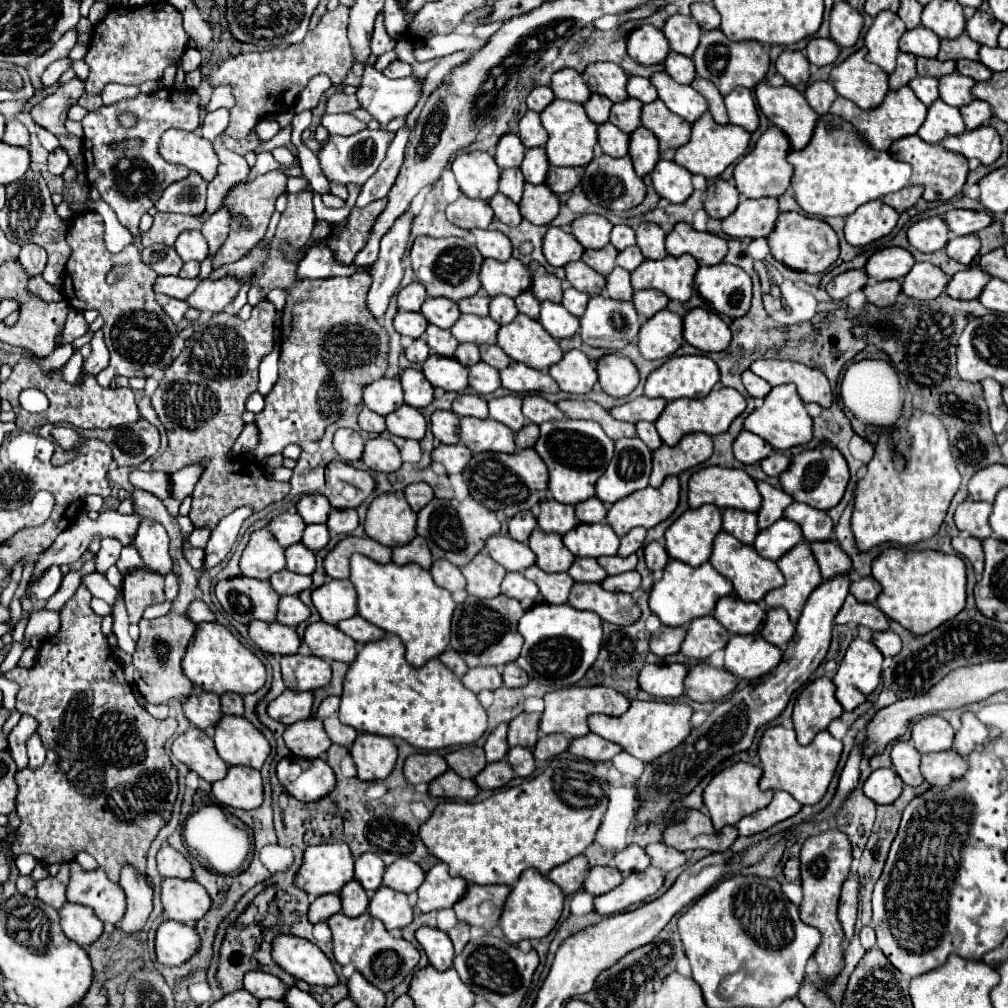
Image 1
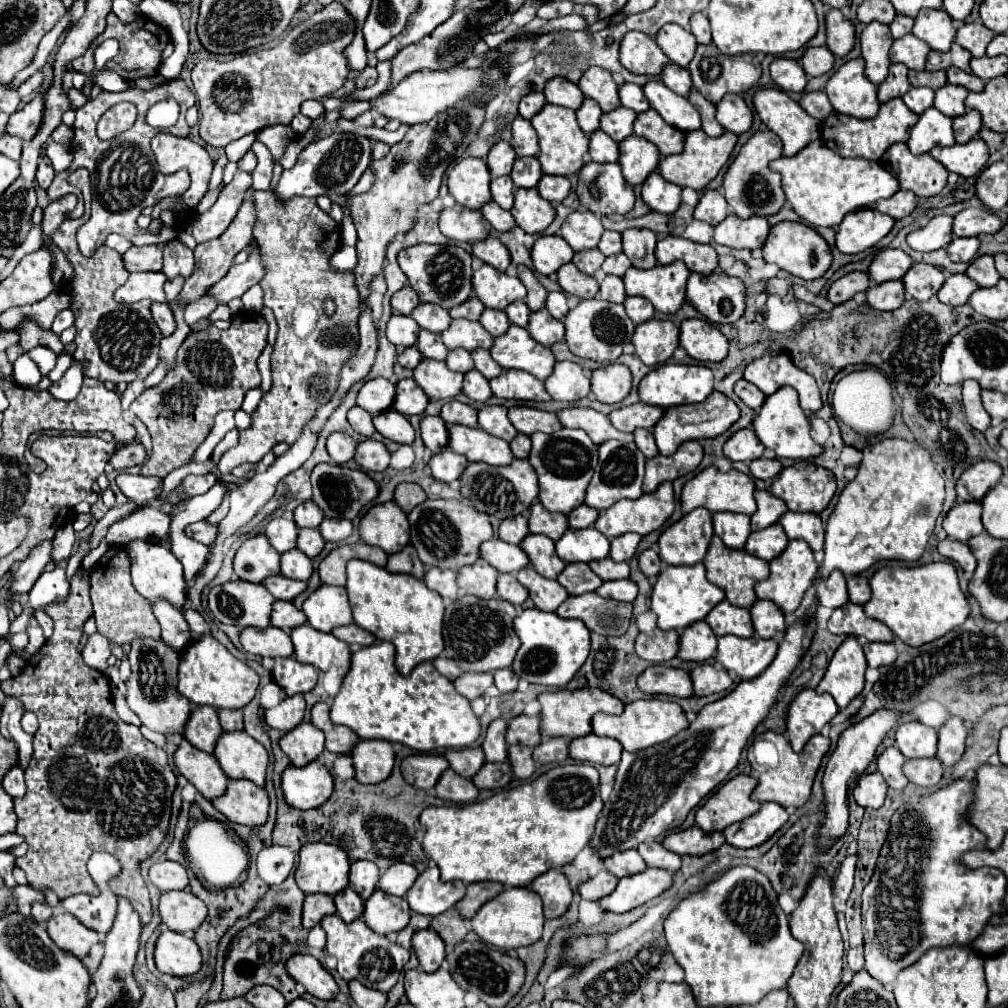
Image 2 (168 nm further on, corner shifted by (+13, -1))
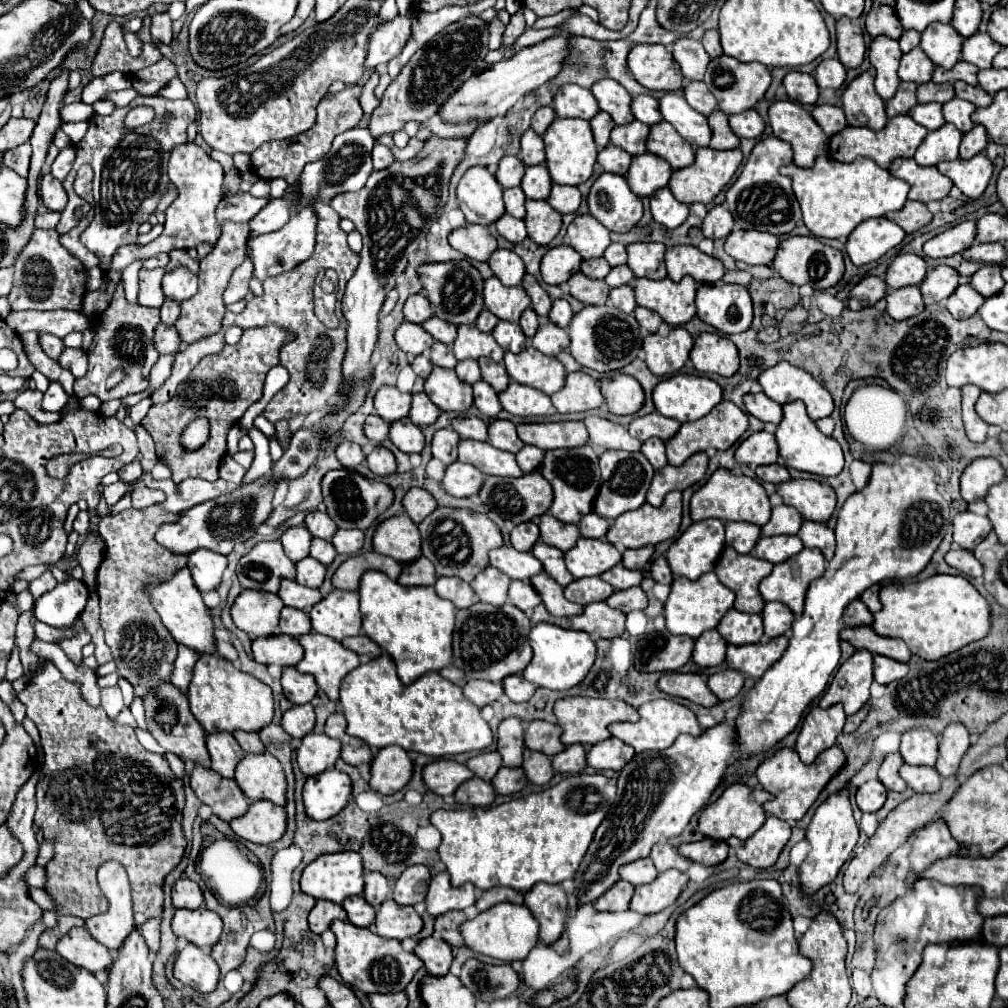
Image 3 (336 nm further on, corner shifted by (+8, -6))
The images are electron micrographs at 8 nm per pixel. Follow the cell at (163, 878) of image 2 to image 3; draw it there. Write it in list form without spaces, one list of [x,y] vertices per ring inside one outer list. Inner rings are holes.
[[[181,877],[175,883],[171,897],[173,897],[173,907],[175,909],[199,909],[205,903],[201,887],[187,877]]]

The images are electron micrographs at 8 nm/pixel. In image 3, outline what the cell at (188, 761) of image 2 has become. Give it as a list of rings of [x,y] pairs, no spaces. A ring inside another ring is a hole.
[[[195,767],[189,777],[195,795],[201,803],[209,805],[219,819],[229,823],[231,819],[247,813],[249,801],[233,779],[223,779],[219,773],[207,771],[205,767]]]

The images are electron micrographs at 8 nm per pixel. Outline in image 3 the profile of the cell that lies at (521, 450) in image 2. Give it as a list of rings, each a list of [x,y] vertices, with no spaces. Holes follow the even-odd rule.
[[[525,445],[519,453],[517,453],[517,463],[519,467],[523,469],[523,473],[533,473],[541,467],[543,463],[543,451],[539,451],[539,447],[531,447],[531,445]]]

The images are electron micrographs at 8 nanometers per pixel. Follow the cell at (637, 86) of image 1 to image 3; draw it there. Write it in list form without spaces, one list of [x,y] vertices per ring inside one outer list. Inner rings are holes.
[[[637,95],[633,99],[633,115],[637,121],[645,123],[645,125],[657,125],[663,121],[663,115],[659,111],[659,101],[653,99],[651,95]]]

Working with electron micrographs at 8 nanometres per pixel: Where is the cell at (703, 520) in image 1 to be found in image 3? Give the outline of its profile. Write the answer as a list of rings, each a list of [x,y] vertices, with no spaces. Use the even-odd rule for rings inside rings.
[[[705,519],[699,523],[693,523],[677,541],[671,543],[667,551],[667,561],[673,571],[673,575],[681,575],[687,579],[699,579],[703,573],[709,573],[715,569],[715,563],[723,551],[725,545],[725,525],[719,519]]]

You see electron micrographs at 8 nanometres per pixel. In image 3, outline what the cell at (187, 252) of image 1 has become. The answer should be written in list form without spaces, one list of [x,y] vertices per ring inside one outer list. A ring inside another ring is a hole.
[[[179,267],[163,277],[163,295],[167,301],[183,303],[197,293],[197,275],[189,269]]]

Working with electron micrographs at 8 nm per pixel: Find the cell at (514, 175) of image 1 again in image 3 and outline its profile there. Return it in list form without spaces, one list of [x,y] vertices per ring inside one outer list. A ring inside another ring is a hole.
[[[521,187],[505,189],[503,199],[505,199],[505,209],[509,215],[517,219],[525,219],[525,193],[521,191]]]

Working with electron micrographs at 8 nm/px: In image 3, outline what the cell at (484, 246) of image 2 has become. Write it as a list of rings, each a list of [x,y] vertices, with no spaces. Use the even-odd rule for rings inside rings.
[[[497,249],[489,259],[489,267],[493,269],[495,277],[507,287],[521,285],[523,275],[525,275],[523,259],[509,249]]]

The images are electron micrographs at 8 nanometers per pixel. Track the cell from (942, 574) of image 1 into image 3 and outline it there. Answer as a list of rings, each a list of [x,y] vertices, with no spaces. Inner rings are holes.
[[[933,575],[913,583],[891,583],[881,589],[883,609],[875,613],[873,629],[881,637],[895,637],[907,643],[911,653],[937,661],[961,647],[985,639],[991,629],[989,601],[959,575]]]

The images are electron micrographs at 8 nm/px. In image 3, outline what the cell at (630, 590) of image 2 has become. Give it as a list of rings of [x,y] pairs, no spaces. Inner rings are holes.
[[[631,587],[631,589],[625,589],[625,591],[615,591],[605,603],[609,607],[623,611],[623,613],[631,613],[635,609],[647,607],[647,595],[643,593],[641,587]]]

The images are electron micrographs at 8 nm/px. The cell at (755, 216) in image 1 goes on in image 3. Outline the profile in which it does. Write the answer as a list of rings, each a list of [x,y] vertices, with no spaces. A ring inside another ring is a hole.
[[[733,231],[725,241],[725,251],[747,265],[769,265],[775,259],[779,239],[771,233]]]

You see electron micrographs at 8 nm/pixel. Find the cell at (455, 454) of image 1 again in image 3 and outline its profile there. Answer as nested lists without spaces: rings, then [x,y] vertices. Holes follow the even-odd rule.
[[[455,461],[447,467],[443,487],[453,497],[471,497],[471,495],[479,493],[485,479],[487,479],[487,475],[483,475],[479,469],[469,467],[461,461]]]

